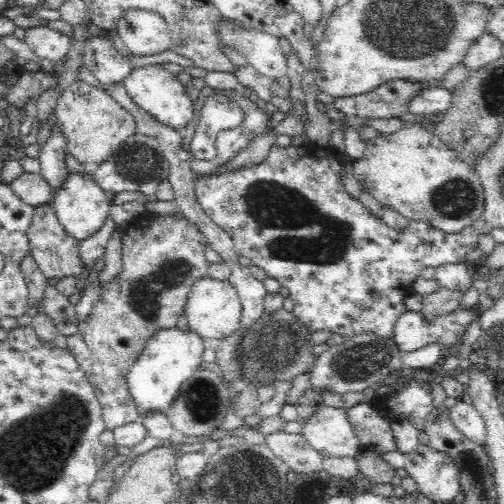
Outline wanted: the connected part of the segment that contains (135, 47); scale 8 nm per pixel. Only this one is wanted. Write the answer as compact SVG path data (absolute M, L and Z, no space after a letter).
M130 8L118 18L116 32L130 50L138 56L152 56L168 50L171 45L171 30L157 12Z

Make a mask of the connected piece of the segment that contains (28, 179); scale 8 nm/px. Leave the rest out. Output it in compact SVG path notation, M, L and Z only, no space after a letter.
M22 173L16 180L13 180L9 187L27 205L36 207L38 204L46 204L54 194L54 188L46 182L41 173Z

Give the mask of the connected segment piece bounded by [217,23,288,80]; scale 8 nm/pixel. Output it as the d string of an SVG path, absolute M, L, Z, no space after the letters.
M232 23L217 26L217 35L224 44L229 44L246 57L249 64L270 80L286 77L287 56L280 47L279 38L269 32L256 29L234 29Z

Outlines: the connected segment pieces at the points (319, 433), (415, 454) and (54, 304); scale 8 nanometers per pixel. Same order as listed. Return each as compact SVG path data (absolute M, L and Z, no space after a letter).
M323 406L310 419L303 422L300 435L324 458L355 458L367 449L357 438L349 423L346 408Z
M419 444L409 454L398 450L380 453L392 468L404 468L417 482L419 491L432 500L451 502L461 490L460 469L443 452L429 445Z
M47 284L41 306L42 311L54 321L60 335L70 337L77 332L79 323L74 312L75 306L69 302L68 297L58 291L56 285Z

